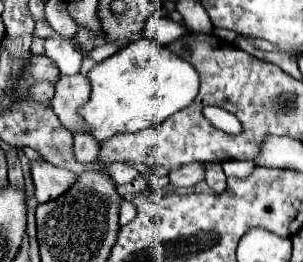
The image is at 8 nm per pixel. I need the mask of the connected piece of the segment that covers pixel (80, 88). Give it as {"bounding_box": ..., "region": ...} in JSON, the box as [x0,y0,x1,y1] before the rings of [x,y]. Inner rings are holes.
{"bounding_box":[52,74,90,134],"region":[[[82,74],[60,76],[56,82],[56,96],[52,100],[54,114],[62,120],[64,128],[70,128],[74,134],[90,134],[90,130],[82,124],[82,116],[78,116],[78,108],[86,104],[90,96],[90,80]]]}

